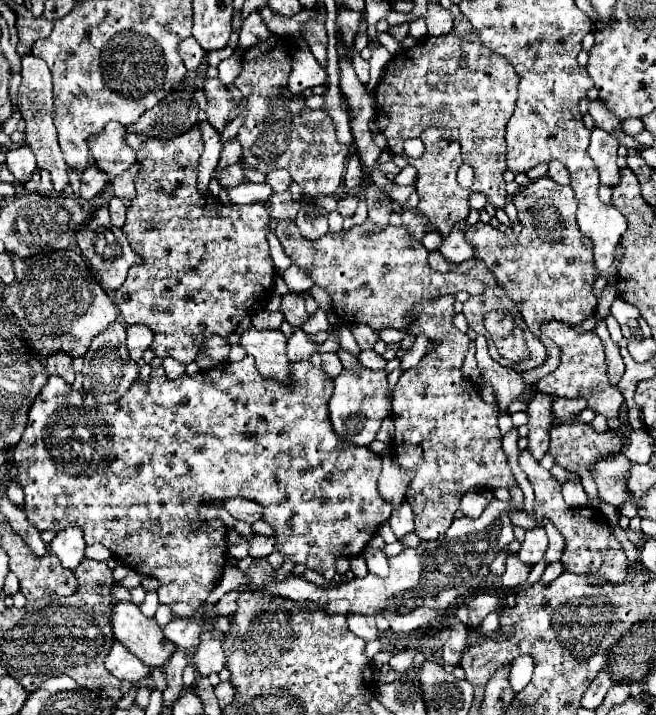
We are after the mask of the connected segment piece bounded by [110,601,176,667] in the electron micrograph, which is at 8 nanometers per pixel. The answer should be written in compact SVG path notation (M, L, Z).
M114 603L110 625L114 631L114 639L118 639L136 657L140 657L144 665L160 667L176 651L174 643L162 635L156 621L142 615L142 611L134 603Z

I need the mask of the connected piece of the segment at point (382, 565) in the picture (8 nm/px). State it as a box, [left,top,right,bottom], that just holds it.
[360,547,388,577]

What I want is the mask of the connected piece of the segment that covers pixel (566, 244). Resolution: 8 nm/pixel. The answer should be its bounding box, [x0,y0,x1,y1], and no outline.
[464,177,598,331]

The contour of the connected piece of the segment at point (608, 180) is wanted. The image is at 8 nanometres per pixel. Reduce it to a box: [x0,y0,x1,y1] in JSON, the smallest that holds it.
[588,127,620,187]

